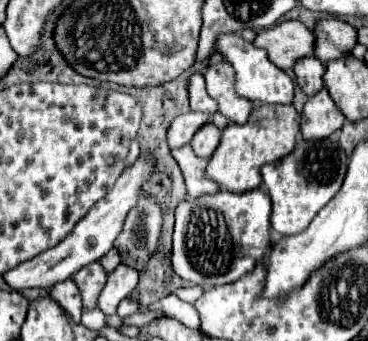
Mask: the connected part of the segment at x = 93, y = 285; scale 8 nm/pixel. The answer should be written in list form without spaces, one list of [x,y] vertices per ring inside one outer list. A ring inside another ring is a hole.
[[[98,262],[86,264],[86,268],[80,268],[70,276],[72,282],[76,282],[80,296],[82,296],[82,312],[98,308],[98,296],[102,292],[102,286],[106,286],[106,272]]]

